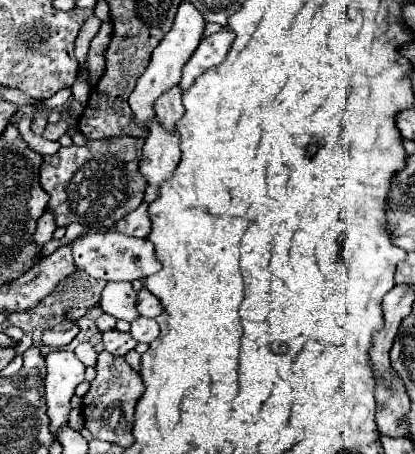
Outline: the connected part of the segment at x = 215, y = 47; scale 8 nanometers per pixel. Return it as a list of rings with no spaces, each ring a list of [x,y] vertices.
[[[223,29],[215,35],[205,37],[203,43],[197,47],[195,55],[183,67],[183,75],[181,75],[181,83],[179,83],[181,89],[183,91],[189,89],[197,75],[201,75],[203,71],[219,65],[225,59],[231,43],[233,43],[233,33],[229,29]]]

